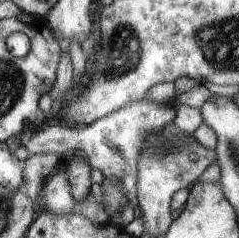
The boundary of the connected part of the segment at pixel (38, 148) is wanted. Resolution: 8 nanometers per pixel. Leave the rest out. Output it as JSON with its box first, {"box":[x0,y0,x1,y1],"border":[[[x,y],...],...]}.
{"box":[17,83,212,205],"border":[[[196,83],[194,87],[185,92],[174,93],[170,101],[156,103],[141,99],[129,106],[123,107],[89,126],[65,126],[64,124],[48,122],[42,129],[25,131],[17,138],[28,149],[30,155],[57,154],[66,158],[72,153],[84,153],[91,165],[99,169],[105,179],[119,186],[127,195],[130,202],[139,205],[138,176],[139,176],[139,149],[145,137],[154,130],[162,130],[165,126],[174,123],[179,109],[183,105],[200,108],[212,96],[210,89],[204,84]]]}

